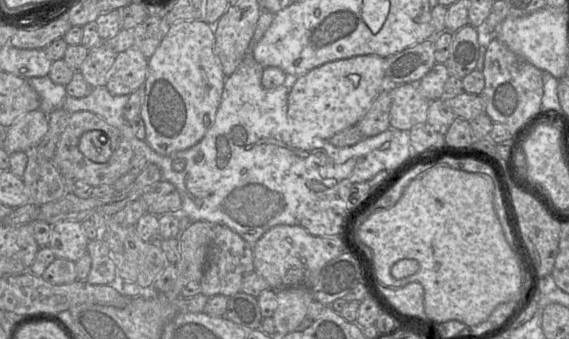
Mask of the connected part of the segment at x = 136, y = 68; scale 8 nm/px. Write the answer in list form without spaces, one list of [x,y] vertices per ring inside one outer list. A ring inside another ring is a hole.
[[[134,46],[117,53],[106,88],[113,95],[130,95],[145,83],[148,59]]]

